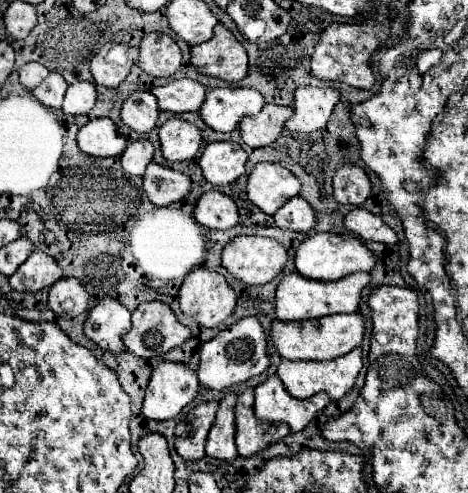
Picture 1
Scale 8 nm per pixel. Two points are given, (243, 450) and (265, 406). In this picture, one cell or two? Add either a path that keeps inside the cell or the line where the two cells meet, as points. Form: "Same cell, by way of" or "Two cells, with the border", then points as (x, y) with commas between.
Two cells, with the border (255, 389), (254, 410), (256, 416), (268, 422), (283, 422), (285, 425), (290, 426), (292, 433)

